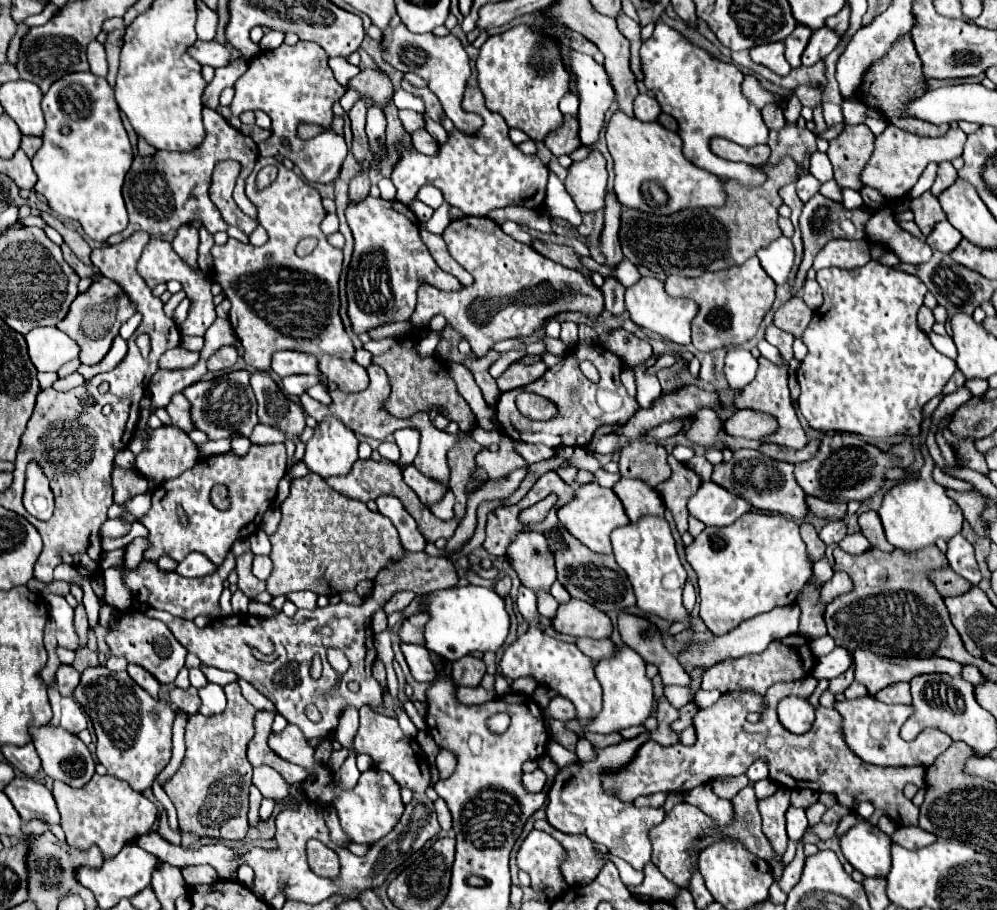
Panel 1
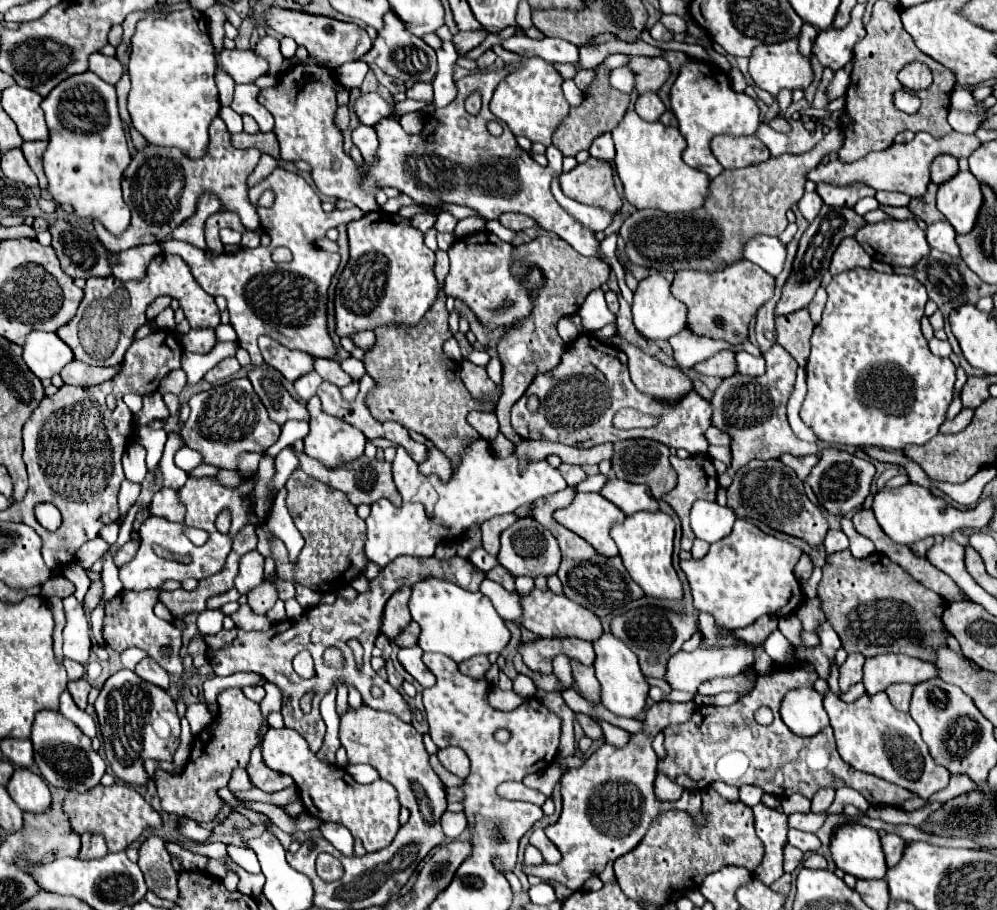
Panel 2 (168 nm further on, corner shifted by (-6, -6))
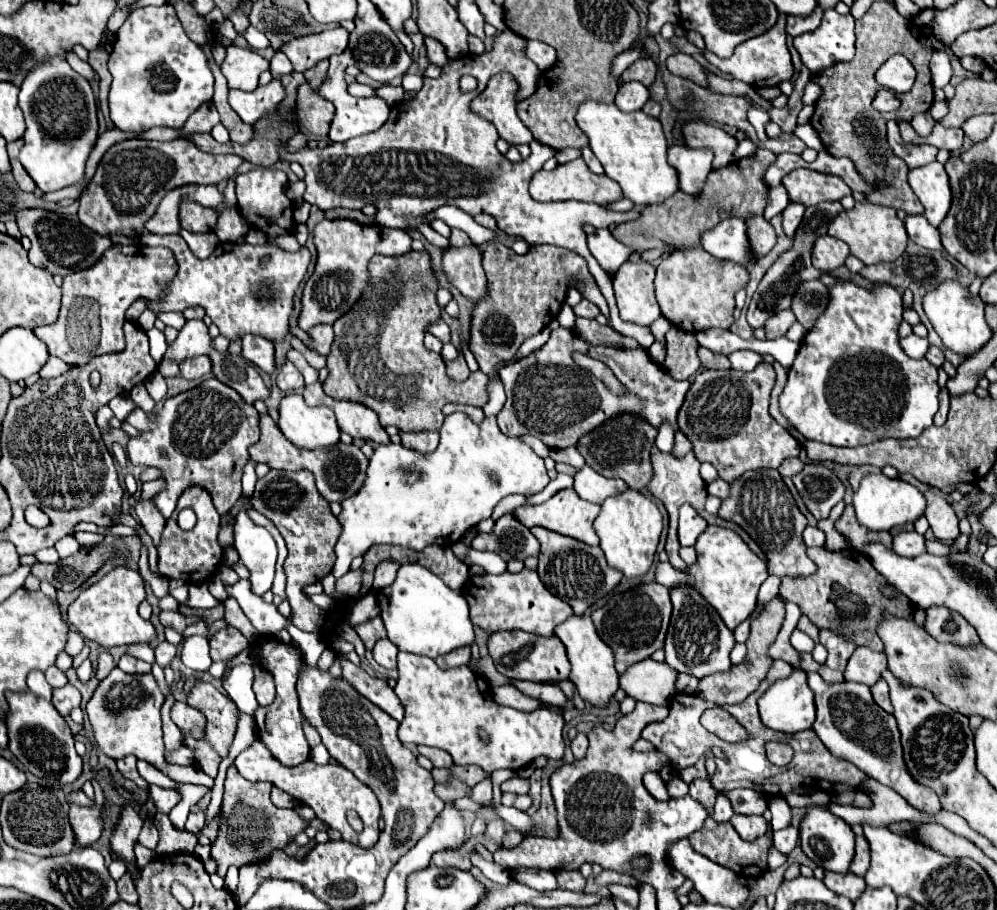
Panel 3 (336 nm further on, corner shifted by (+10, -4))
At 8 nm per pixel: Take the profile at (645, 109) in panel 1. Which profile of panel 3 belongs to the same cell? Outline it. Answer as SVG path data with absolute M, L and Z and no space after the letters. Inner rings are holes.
M622 82L616 94L616 106L622 112L636 112L648 102L648 88L640 82Z

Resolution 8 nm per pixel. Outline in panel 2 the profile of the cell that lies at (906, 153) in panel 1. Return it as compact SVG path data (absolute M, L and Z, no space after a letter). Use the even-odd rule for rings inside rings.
M918 132L912 142L892 144L892 146L888 146L888 150L872 152L866 158L852 162L852 164L844 164L840 160L830 160L828 164L820 164L818 168L814 168L808 174L808 180L828 182L834 186L850 186L850 184L858 182L858 184L866 184L874 190L902 192L902 194L916 198L916 196L922 196L924 190L928 188L928 182L932 182L930 180L932 158L936 158L938 154L950 154L954 158L968 158L978 146L980 146L980 140L976 136L966 136L960 132L950 132L948 136L938 138L938 140L926 132Z

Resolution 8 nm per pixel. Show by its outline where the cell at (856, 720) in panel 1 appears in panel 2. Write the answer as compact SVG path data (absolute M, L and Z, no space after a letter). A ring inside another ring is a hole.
M830 690L824 696L824 708L830 716L830 726L834 728L840 756L856 770L894 782L906 790L912 790L924 800L948 784L950 774L928 754L928 746L924 746L920 738L918 724L910 714L896 710L886 692L874 696L864 694L856 702L846 704Z

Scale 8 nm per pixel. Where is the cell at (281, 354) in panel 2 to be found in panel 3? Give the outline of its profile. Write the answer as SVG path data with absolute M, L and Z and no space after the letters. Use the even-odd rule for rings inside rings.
M242 336L242 356L256 364L264 372L276 370L274 366L274 344L270 340L264 340L260 336Z

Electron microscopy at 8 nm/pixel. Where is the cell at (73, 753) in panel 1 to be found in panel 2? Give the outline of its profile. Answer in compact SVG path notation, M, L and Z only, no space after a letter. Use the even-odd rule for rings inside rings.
M38 712L30 738L34 744L34 760L48 784L76 792L86 792L100 784L100 778L106 772L106 762L100 758L98 752L92 750L90 738L82 734L76 724L68 722L60 712Z

